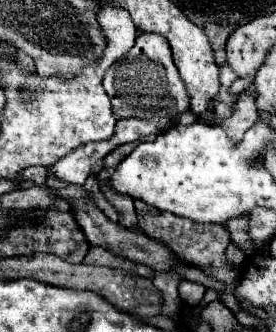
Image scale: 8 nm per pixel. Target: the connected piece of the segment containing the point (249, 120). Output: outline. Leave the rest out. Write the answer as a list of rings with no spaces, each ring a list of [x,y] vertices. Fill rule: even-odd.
[[[243,90],[239,94],[239,100],[233,104],[233,114],[229,118],[215,118],[211,112],[207,116],[203,116],[201,120],[209,122],[209,124],[217,124],[221,126],[233,142],[241,142],[243,134],[257,122],[257,106],[255,106],[255,94],[247,90]]]

